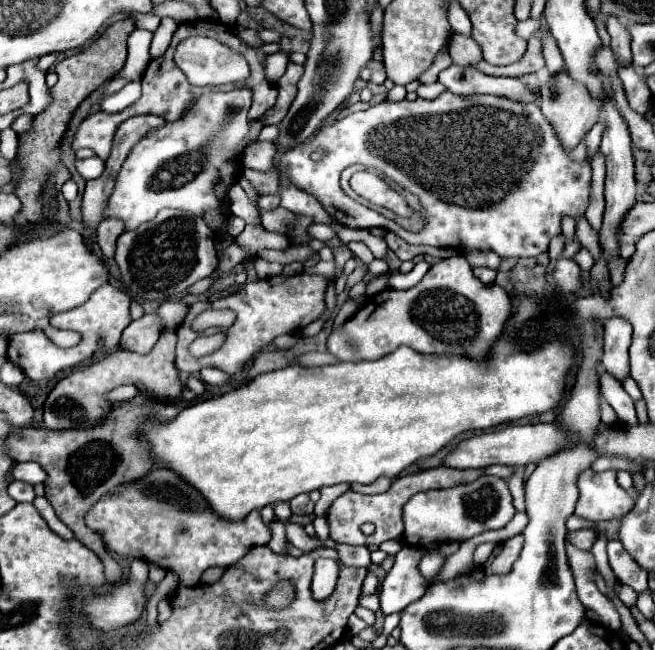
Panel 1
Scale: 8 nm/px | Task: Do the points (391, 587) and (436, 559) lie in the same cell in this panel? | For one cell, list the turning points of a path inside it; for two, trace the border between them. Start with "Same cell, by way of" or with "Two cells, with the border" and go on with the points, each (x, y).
Two cells, with the border (428, 550), (420, 560), (418, 570), (430, 582)

